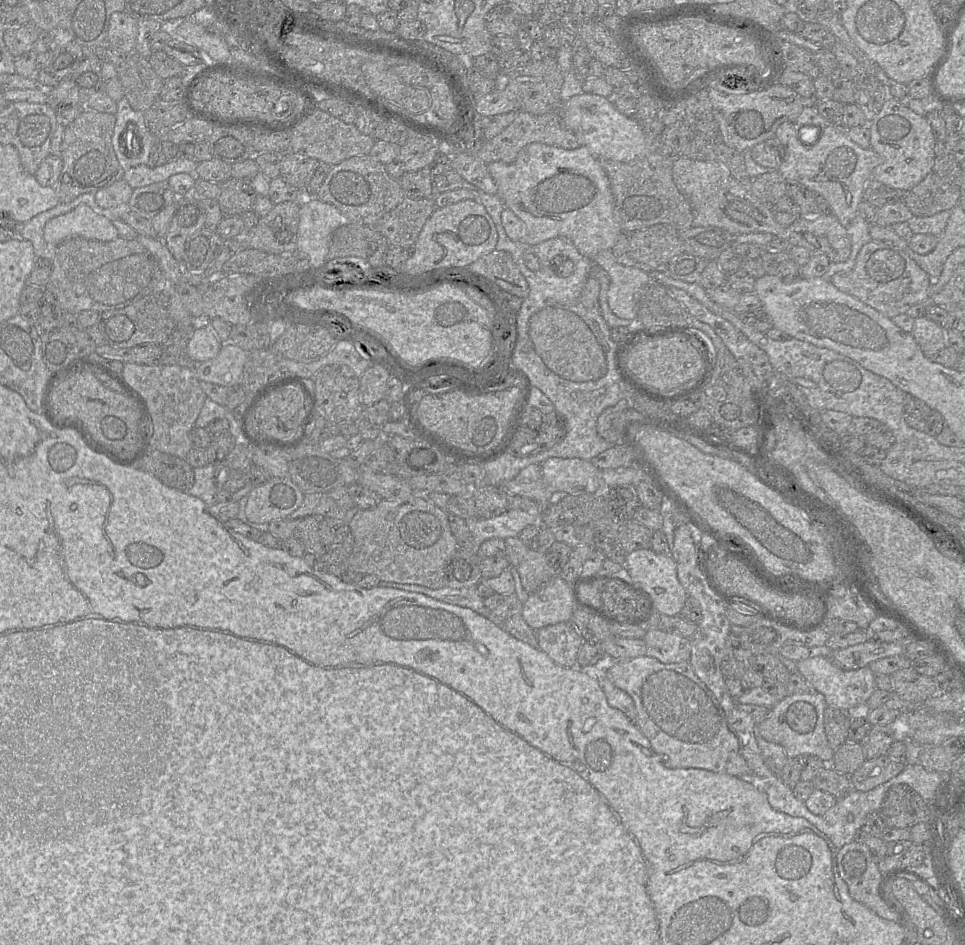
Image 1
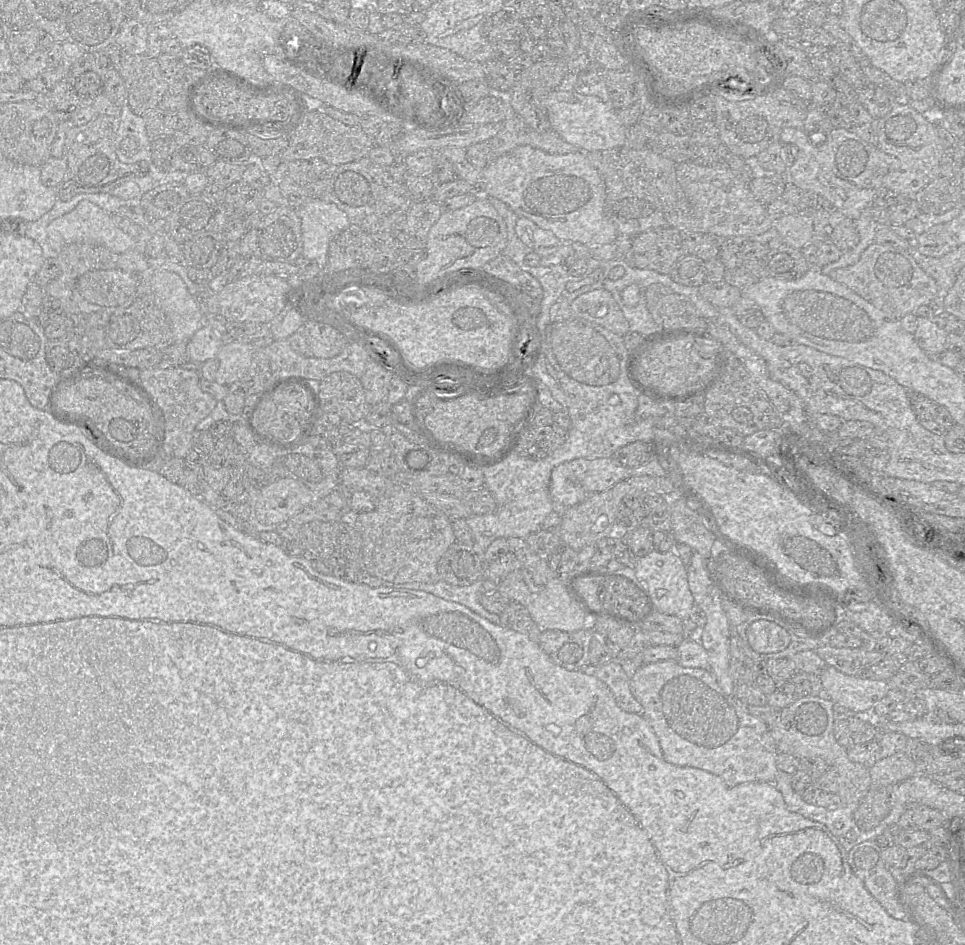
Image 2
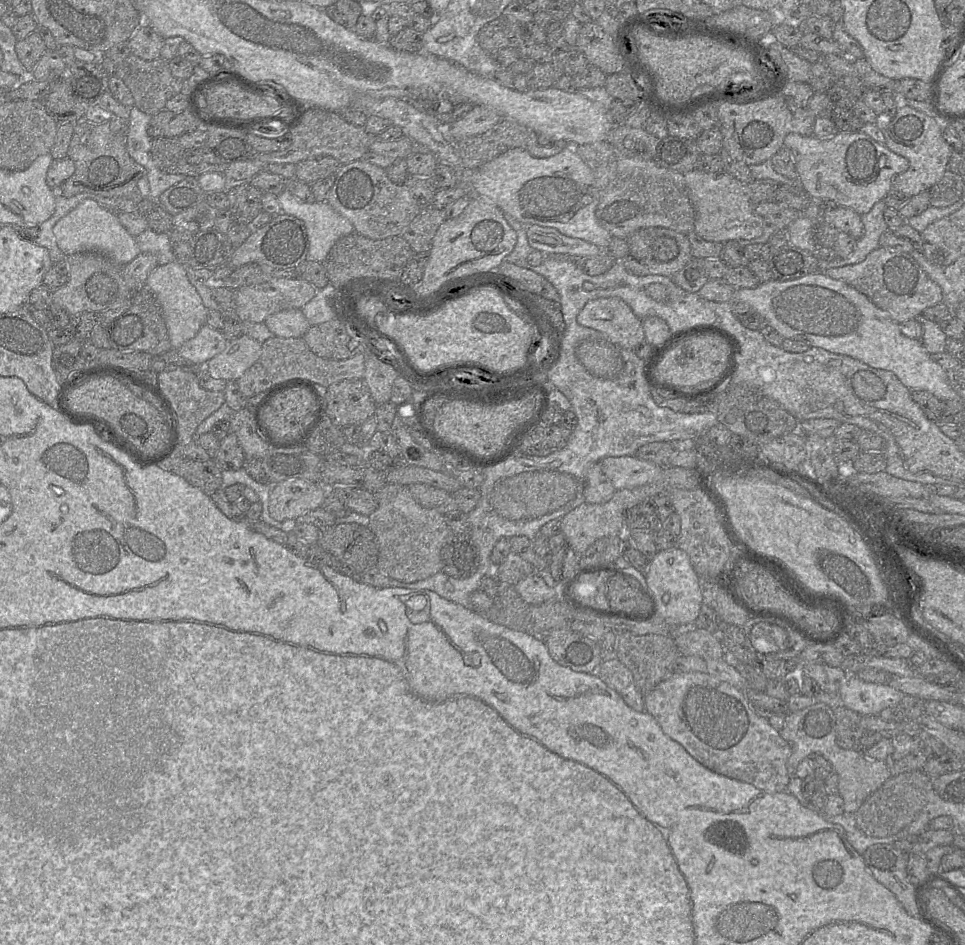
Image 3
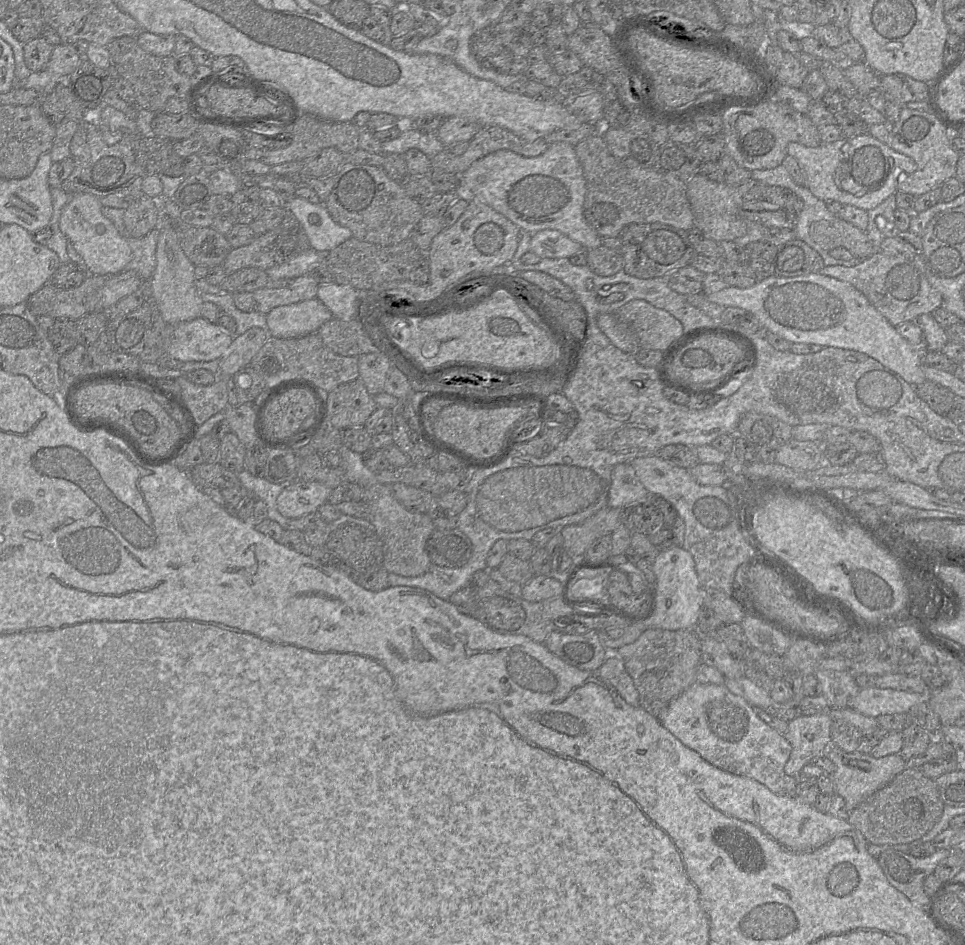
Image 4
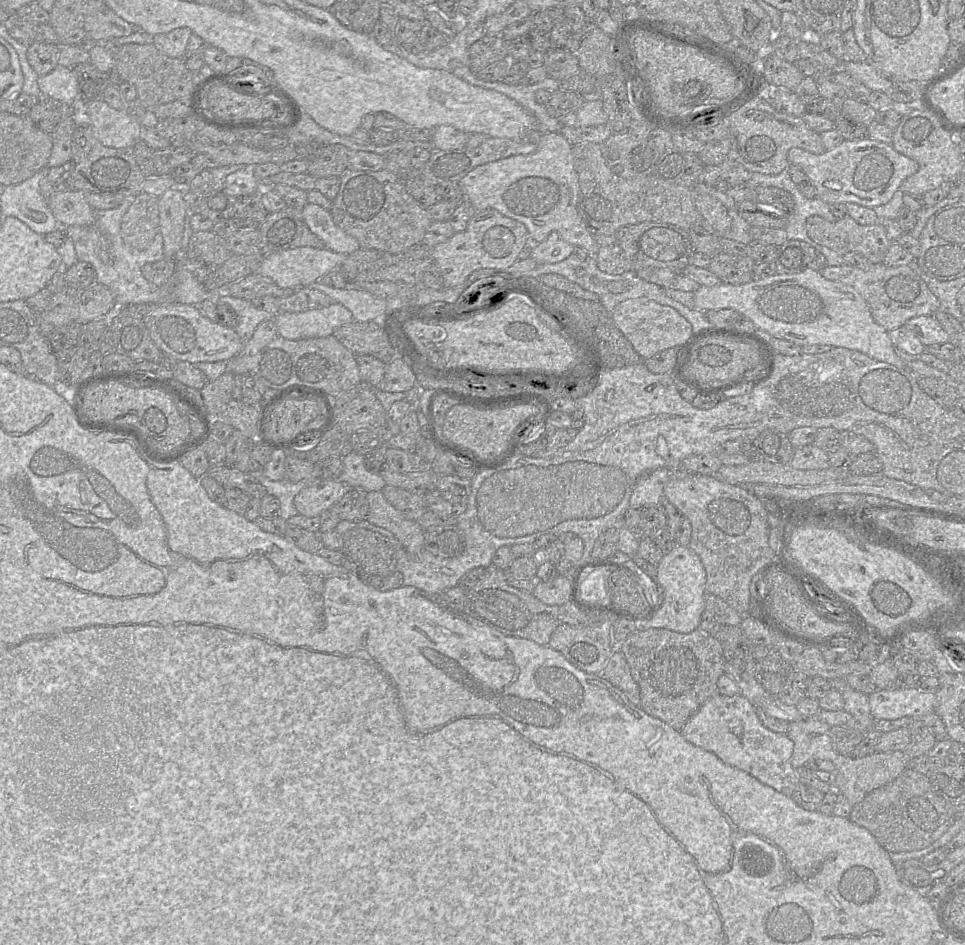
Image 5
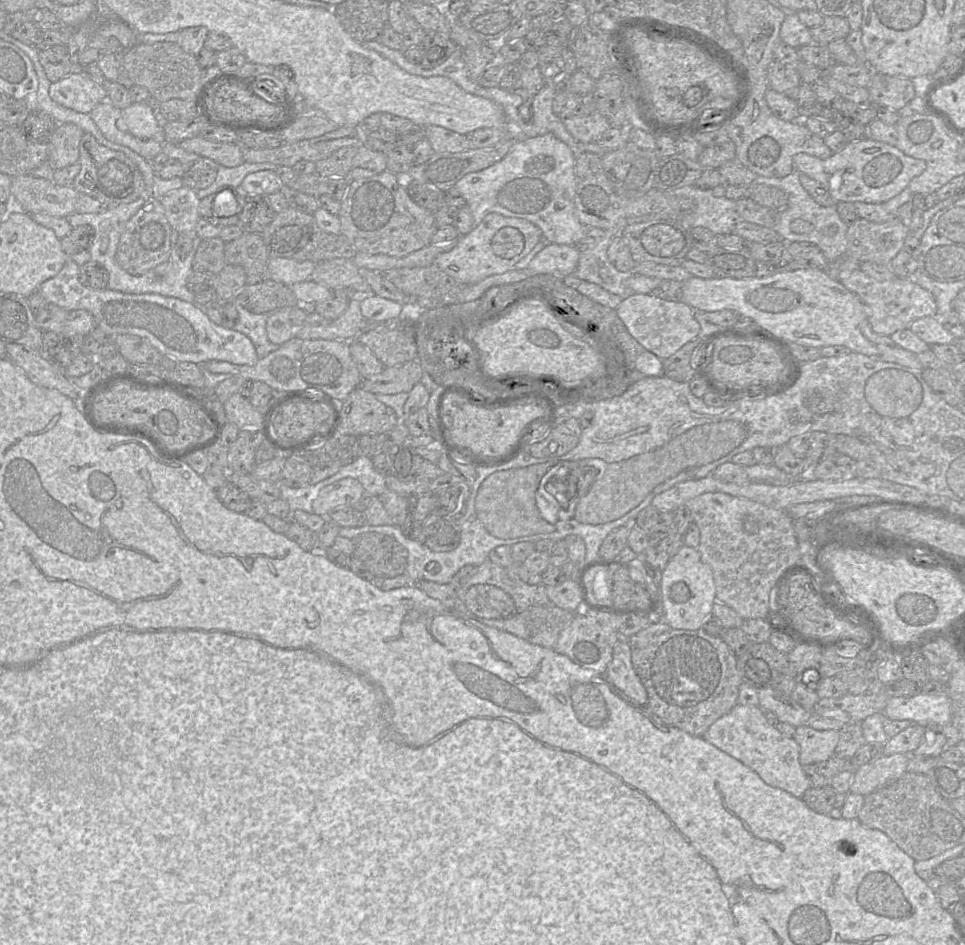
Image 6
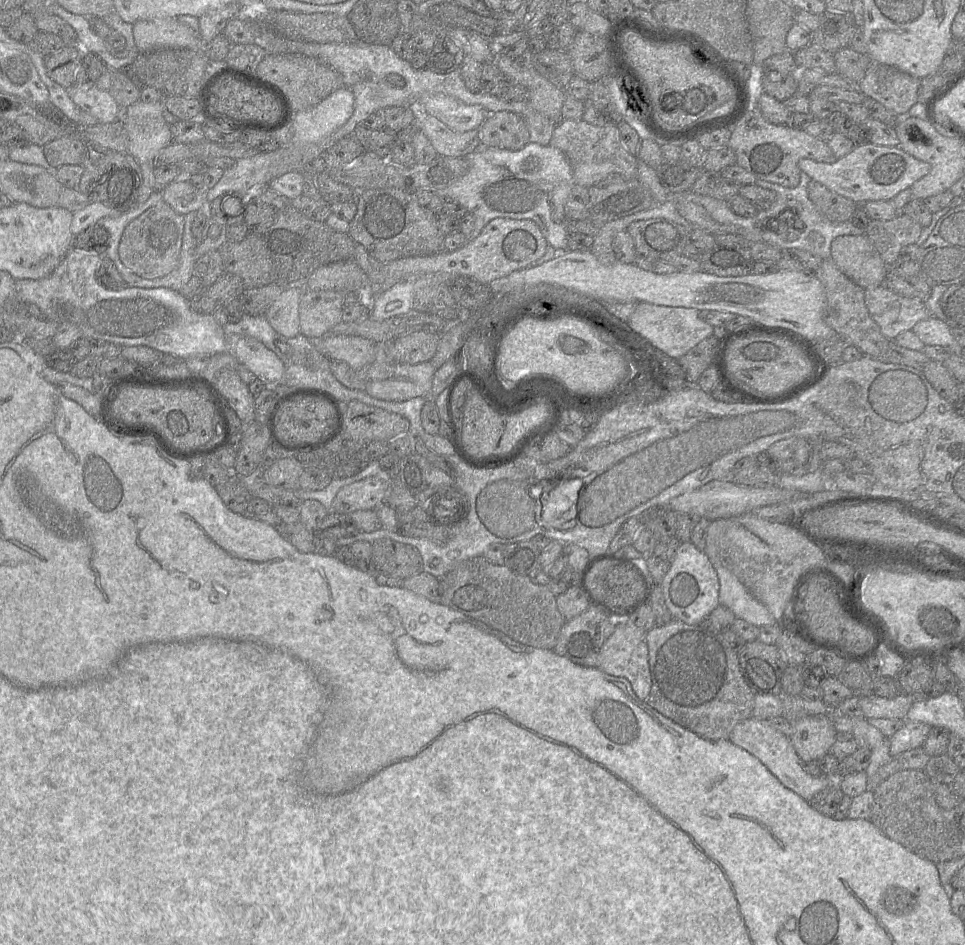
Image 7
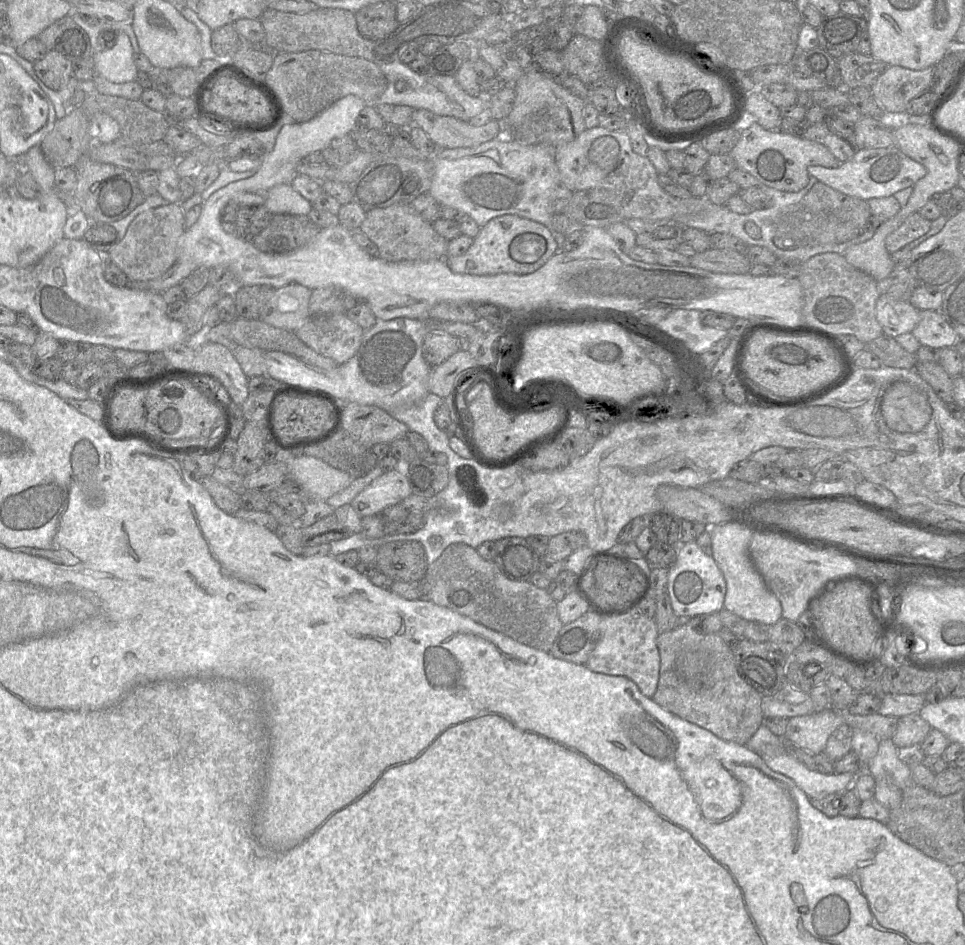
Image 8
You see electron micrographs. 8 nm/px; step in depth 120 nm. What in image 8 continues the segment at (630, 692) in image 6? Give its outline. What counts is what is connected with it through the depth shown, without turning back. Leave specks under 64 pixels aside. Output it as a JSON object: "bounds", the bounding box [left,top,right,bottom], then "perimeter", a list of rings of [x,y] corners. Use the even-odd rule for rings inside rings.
{"bounds":[585,610,659,698],"perimeter":[[[638,610],[621,616],[601,618],[599,642],[585,665],[597,673],[626,677],[637,685],[644,696],[652,698],[659,681],[658,635],[659,631],[655,620],[643,615]]]}

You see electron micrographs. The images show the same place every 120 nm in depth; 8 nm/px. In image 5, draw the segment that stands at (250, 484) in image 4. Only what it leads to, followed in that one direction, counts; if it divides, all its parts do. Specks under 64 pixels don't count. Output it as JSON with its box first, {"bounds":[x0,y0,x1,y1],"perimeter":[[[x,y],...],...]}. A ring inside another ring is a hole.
{"bounds":[256,474,320,520],"perimeter":[[[256,474],[259,482],[265,487],[268,495],[276,497],[280,502],[280,518],[287,520],[298,514],[293,505],[295,496],[305,487],[320,481],[290,482],[286,479],[273,481],[262,474]]]}

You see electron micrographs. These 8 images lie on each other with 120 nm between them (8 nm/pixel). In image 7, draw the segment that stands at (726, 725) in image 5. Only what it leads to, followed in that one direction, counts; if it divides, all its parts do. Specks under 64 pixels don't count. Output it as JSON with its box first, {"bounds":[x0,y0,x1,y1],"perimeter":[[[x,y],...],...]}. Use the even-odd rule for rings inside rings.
{"bounds":[728,717,832,801],"perimeter":[[[750,717],[739,722],[731,731],[728,740],[746,750],[757,759],[784,785],[806,801],[832,784],[829,777],[813,777],[802,769],[802,760],[788,736],[775,729],[768,720]]]}

